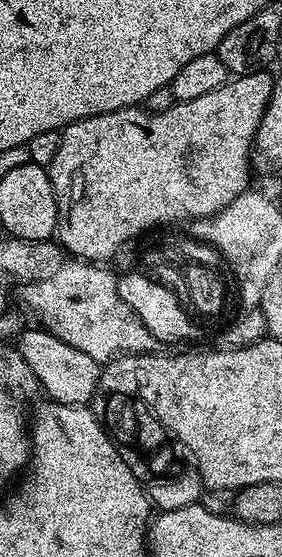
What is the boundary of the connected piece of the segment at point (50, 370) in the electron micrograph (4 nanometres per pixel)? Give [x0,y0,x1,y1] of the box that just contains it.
[16,328,100,406]

